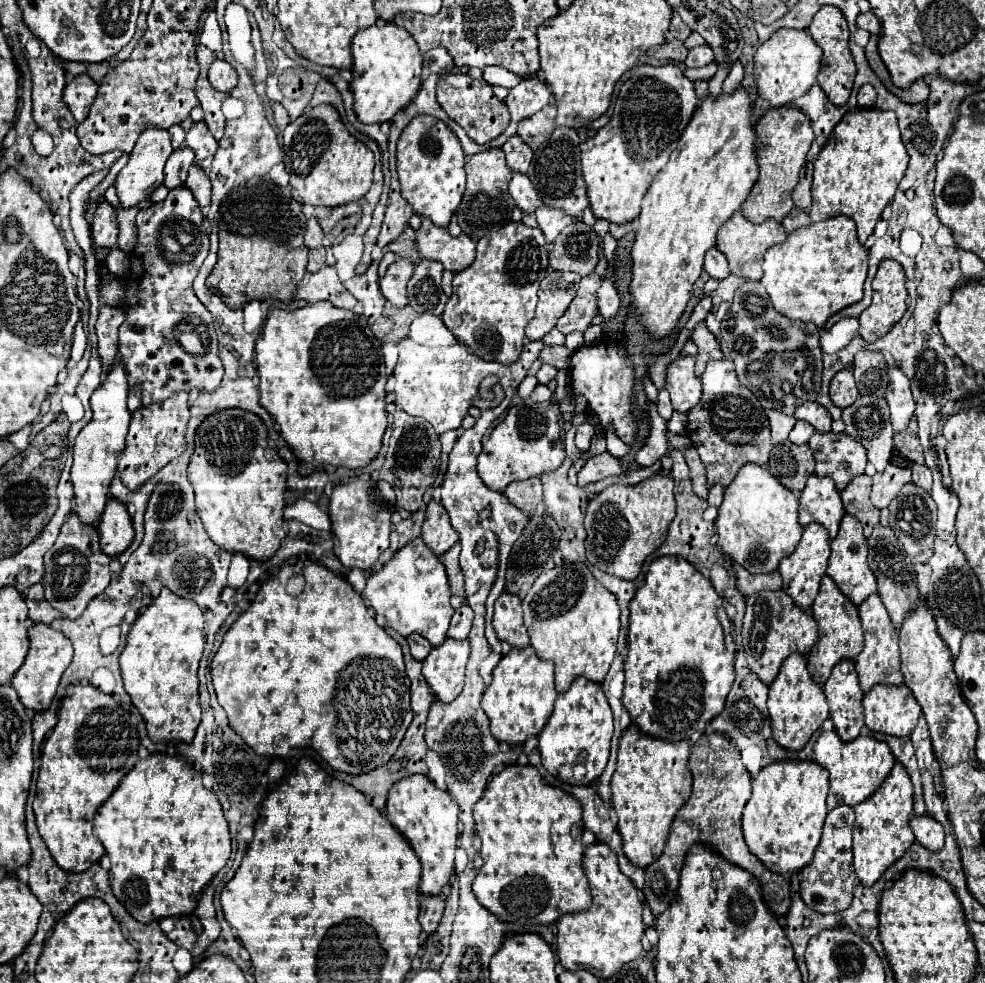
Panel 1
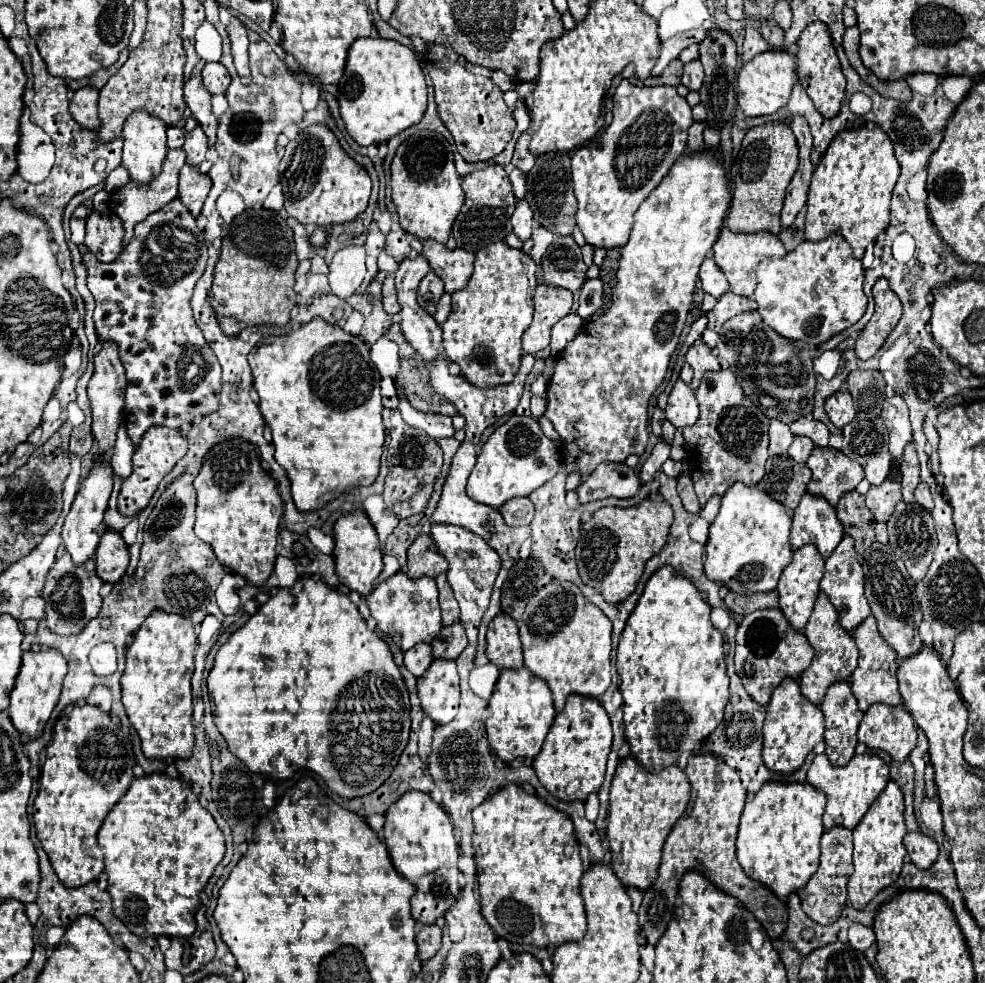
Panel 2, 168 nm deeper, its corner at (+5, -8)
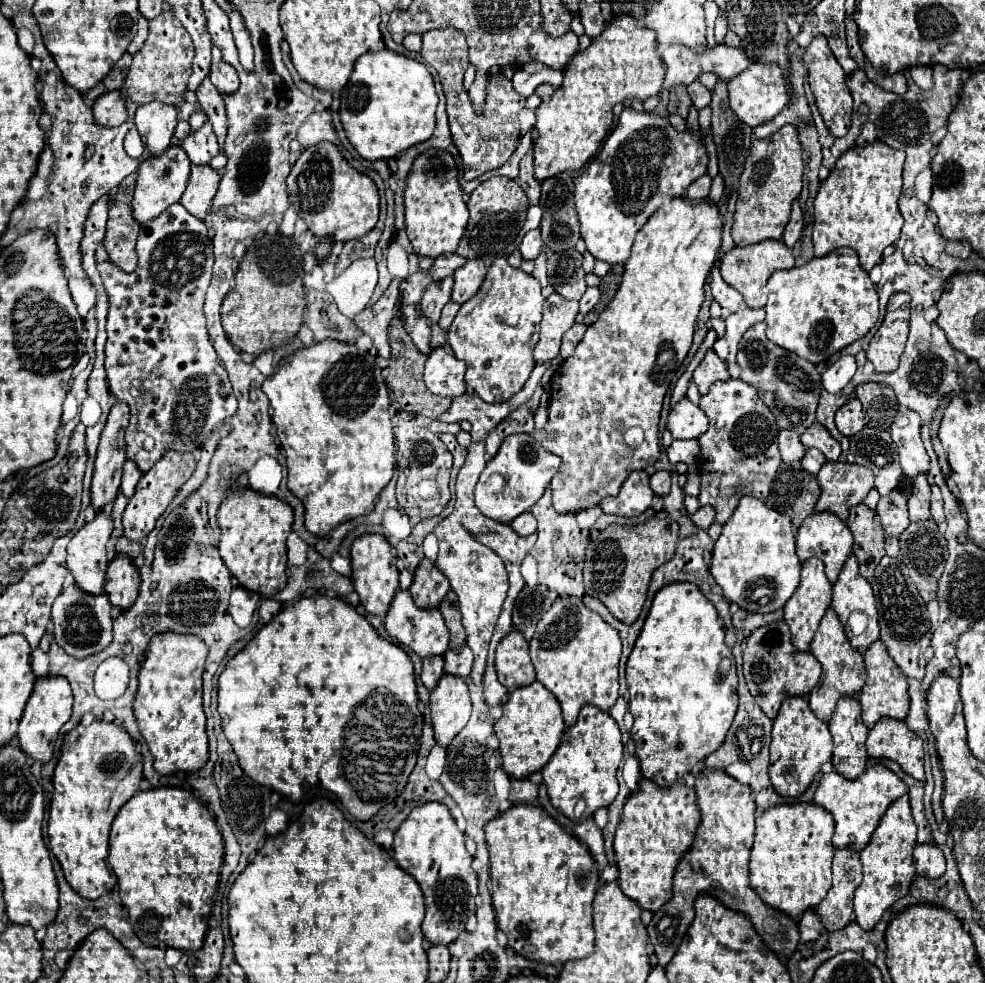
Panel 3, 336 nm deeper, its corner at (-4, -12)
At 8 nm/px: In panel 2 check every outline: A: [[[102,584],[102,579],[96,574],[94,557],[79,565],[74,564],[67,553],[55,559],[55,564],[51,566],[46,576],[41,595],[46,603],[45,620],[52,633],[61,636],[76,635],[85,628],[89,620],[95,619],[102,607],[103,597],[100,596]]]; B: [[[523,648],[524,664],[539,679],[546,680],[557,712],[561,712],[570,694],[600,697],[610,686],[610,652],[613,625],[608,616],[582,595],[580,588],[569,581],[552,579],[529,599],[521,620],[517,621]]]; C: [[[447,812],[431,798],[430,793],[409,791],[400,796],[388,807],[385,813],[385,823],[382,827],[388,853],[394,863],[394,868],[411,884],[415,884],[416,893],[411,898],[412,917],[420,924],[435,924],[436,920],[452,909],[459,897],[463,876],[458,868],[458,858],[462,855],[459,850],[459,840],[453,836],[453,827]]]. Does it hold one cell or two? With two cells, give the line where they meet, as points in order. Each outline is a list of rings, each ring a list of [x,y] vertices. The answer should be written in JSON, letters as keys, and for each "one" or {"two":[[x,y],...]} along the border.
{"A":"one","B":"one","C":"one"}

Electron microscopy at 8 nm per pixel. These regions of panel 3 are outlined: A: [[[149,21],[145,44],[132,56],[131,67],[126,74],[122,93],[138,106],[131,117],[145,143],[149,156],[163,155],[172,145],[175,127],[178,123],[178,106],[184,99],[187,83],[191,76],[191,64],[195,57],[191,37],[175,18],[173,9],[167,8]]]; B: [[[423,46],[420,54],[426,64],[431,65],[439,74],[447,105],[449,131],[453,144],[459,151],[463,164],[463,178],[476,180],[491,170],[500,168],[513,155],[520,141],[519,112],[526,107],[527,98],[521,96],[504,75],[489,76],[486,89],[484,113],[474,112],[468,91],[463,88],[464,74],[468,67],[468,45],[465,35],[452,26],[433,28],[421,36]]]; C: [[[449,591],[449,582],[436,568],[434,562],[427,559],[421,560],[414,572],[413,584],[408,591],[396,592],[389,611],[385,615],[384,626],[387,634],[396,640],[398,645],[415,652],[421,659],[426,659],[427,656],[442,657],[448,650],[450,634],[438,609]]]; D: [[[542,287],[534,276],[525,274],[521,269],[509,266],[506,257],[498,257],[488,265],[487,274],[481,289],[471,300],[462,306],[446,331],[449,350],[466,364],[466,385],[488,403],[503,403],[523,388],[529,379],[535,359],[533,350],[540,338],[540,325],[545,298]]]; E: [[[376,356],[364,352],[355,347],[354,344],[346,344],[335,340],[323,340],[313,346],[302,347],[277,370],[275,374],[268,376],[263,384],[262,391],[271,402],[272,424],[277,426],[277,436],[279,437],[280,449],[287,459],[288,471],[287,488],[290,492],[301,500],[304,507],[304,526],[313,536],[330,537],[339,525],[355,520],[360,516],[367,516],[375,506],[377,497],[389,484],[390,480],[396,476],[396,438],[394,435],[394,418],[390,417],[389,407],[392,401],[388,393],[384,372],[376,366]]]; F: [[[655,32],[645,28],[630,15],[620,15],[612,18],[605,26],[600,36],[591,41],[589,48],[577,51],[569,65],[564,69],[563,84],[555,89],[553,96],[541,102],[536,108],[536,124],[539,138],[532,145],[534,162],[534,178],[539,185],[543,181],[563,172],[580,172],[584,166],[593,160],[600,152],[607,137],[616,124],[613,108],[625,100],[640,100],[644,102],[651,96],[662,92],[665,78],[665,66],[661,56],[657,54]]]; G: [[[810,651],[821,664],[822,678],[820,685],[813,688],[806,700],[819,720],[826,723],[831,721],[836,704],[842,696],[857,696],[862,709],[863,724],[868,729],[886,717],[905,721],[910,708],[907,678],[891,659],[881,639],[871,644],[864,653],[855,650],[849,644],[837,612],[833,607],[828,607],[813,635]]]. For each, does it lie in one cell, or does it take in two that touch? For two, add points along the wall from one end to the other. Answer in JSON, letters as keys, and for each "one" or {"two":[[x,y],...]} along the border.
{"A":{"two":[[139,105],[153,100],[160,100],[177,107]]},"B":"one","C":{"two":[[408,590],[412,600],[419,608],[437,609]]},"D":"one","E":"one","F":"one","G":{"two":[[863,653],[866,678],[857,695]]}}

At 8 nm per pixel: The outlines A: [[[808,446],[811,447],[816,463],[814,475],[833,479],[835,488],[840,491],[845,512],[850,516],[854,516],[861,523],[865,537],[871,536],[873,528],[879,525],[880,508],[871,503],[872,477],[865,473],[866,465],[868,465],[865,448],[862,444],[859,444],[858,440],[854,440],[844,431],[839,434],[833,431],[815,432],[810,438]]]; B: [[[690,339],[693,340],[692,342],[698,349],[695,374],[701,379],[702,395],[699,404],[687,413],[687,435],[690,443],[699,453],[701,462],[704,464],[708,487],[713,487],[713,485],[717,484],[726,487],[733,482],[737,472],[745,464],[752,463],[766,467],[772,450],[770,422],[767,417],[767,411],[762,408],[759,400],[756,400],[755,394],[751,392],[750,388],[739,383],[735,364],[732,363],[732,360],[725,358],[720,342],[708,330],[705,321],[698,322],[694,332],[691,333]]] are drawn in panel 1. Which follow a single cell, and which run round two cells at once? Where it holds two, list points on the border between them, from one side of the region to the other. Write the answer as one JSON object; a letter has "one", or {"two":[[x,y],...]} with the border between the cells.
{"A":{"two":[[864,473],[856,475],[840,491]]},"B":{"two":[[724,358],[711,359],[705,365],[700,377]]}}

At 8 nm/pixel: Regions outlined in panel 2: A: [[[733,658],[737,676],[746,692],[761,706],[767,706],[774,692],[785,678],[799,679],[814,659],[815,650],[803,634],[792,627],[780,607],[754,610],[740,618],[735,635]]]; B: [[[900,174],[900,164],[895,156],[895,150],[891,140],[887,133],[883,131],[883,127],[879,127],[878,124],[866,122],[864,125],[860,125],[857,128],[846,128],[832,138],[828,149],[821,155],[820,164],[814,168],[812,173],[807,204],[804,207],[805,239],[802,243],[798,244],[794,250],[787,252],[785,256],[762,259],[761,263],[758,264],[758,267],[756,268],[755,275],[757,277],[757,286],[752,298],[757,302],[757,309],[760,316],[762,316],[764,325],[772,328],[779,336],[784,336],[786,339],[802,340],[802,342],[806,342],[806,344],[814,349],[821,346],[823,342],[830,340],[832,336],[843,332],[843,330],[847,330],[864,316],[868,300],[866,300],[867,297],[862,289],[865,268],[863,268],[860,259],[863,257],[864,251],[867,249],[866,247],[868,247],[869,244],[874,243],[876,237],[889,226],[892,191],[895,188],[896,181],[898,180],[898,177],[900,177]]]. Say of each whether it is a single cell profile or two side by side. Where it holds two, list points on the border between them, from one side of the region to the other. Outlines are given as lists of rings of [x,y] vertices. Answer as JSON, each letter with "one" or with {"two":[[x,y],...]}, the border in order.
{"A":"one","B":{"two":[[805,239],[821,239],[837,231],[850,246],[852,255],[859,259]]}}

